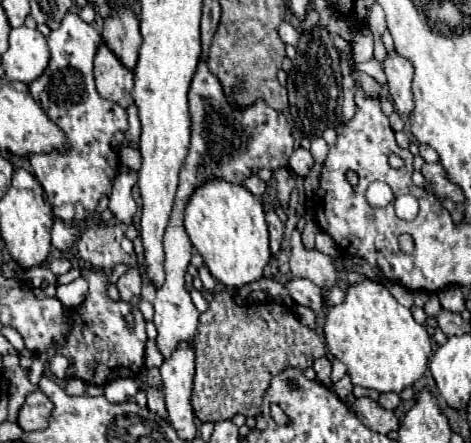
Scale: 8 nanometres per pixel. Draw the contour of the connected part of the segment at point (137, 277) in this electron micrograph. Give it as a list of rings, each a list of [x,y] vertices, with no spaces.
[[[131,268],[117,280],[115,286],[119,288],[119,298],[123,302],[137,308],[145,320],[151,320],[153,318],[153,305],[141,296],[141,282],[143,282],[141,272],[137,268]]]

